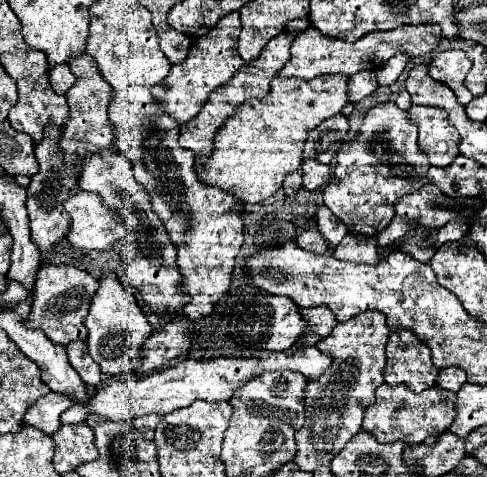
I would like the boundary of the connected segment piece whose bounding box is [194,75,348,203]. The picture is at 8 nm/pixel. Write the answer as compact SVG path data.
M324 75L312 81L300 81L294 77L272 79L272 91L264 99L248 99L240 109L224 121L216 133L214 153L208 157L196 157L194 171L204 185L220 187L234 193L244 203L260 203L274 195L288 173L300 167L302 147L308 139L308 131L316 129L328 117L340 113L348 103L348 77Z

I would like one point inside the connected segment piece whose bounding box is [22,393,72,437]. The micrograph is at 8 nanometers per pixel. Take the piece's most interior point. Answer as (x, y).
(45, 414)

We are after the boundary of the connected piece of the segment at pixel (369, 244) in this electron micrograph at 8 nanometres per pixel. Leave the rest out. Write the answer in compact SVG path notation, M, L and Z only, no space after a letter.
M346 233L340 245L334 249L334 257L352 263L370 263L370 265L380 261L376 239L358 233Z

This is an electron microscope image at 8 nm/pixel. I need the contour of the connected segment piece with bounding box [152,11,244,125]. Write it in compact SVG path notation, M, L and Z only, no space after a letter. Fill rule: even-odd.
M234 11L234 13L228 13L226 17L222 17L218 21L218 27L214 27L196 45L192 45L186 61L182 65L172 65L168 77L152 89L154 99L180 125L184 125L184 121L190 121L200 111L200 107L204 105L208 95L216 87L224 85L244 65L244 59L238 55L238 49L236 49L238 33L240 33L240 15Z

